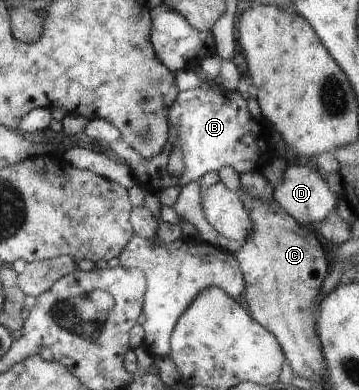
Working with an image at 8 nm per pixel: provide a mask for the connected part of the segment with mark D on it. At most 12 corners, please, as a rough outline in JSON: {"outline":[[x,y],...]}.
{"outline":[[288,163],[272,198],[298,224],[313,228],[339,196],[316,170]]}

